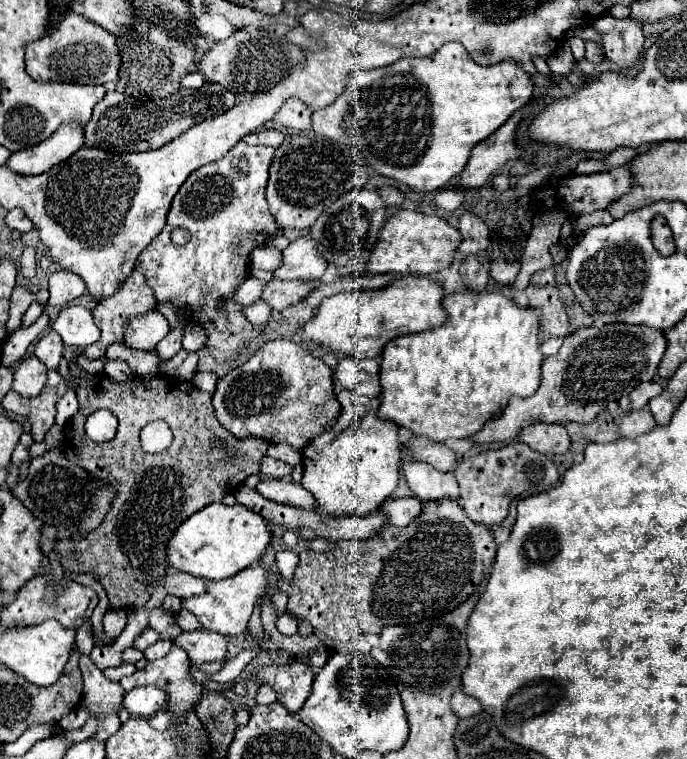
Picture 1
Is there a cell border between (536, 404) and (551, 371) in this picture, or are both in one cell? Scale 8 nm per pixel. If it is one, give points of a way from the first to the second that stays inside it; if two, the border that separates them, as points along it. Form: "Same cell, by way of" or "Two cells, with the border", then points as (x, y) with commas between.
Same cell, by way of (549, 388)

